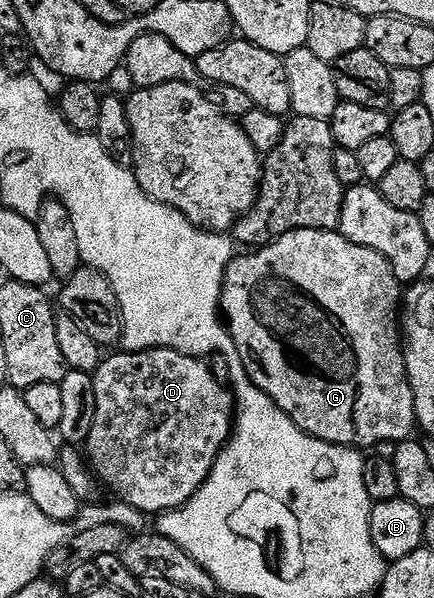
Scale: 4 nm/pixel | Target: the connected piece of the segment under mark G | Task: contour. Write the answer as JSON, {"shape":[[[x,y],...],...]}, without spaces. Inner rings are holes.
{"shape":[[[295,229],[286,235],[277,237],[268,244],[259,246],[255,251],[233,257],[224,276],[224,286],[220,292],[220,312],[226,322],[228,333],[234,339],[236,353],[246,367],[248,377],[303,433],[322,439],[326,443],[346,445],[349,449],[368,451],[371,445],[388,445],[409,440],[412,429],[417,428],[414,395],[404,362],[402,344],[402,283],[394,275],[390,263],[378,251],[350,243],[339,231],[330,229]]]}

